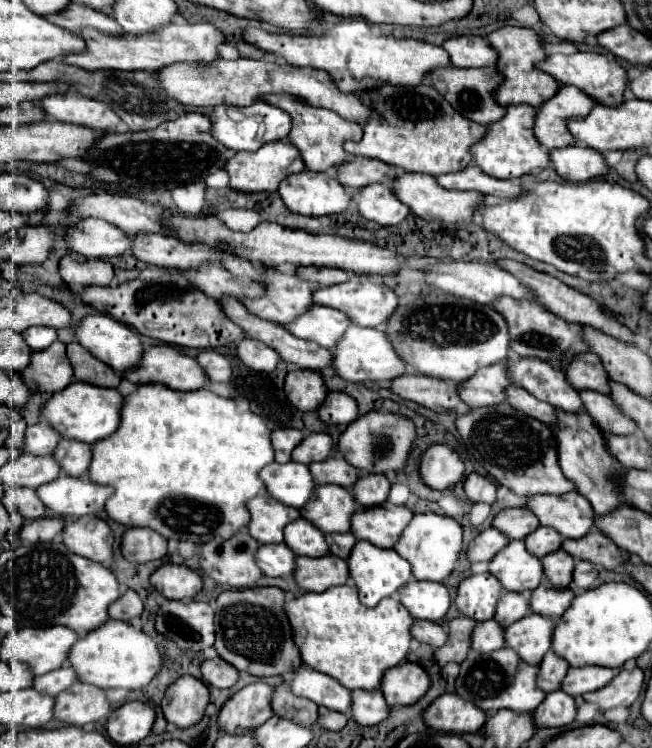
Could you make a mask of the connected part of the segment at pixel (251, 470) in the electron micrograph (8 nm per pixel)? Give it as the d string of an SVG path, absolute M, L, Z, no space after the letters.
M147 383L147 385L139 385L139 389L131 395L127 395L127 403L123 405L123 423L119 425L119 431L115 431L115 435L111 435L111 439L101 439L99 443L95 443L95 459L91 461L91 471L89 477L95 479L95 483L111 483L111 487L115 487L115 495L111 495L111 499L107 499L107 513L113 521L125 525L125 527L149 527L157 533L161 533L165 539L175 539L175 541L191 541L191 543L207 543L215 537L221 539L231 539L239 529L247 527L251 521L251 513L247 509L247 501L253 499L255 495L263 495L265 493L265 483L259 479L259 471L267 465L275 461L275 451L271 445L271 429L267 425L267 421L251 411L239 411L233 399L225 399L213 391L207 389L199 389L199 391L171 391L169 387L163 387L159 383Z

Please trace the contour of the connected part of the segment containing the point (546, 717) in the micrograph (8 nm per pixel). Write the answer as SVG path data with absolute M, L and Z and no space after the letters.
M565 691L547 693L547 699L533 711L537 727L567 727L575 721L577 703Z

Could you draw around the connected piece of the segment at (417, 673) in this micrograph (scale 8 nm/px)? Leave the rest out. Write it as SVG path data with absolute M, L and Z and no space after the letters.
M401 663L395 671L387 671L387 679L383 679L383 695L387 703L393 705L413 705L431 687L431 677L417 663Z

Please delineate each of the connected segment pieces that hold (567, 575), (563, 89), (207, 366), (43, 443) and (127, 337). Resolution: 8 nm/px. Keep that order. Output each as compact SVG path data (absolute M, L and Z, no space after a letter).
M559 549L549 553L543 559L543 567L545 567L545 575L551 579L551 583L555 583L557 587L569 587L573 581L573 569L575 569L575 559Z
M559 85L557 93L537 107L533 133L545 149L567 147L573 143L567 121L589 115L595 101L571 85Z
M207 349L207 351L201 351L197 355L197 361L199 365L207 371L209 379L213 383L223 383L223 381L231 381L233 377L233 371L231 371L231 363L225 355L213 351L213 349Z
M41 421L37 425L27 427L23 451L33 455L53 455L59 441L61 441L61 435L47 421Z
M87 315L75 329L77 341L91 351L99 361L107 363L115 373L123 375L125 371L137 367L143 359L143 343L139 339L139 333L135 333L131 327L111 319L109 315Z

